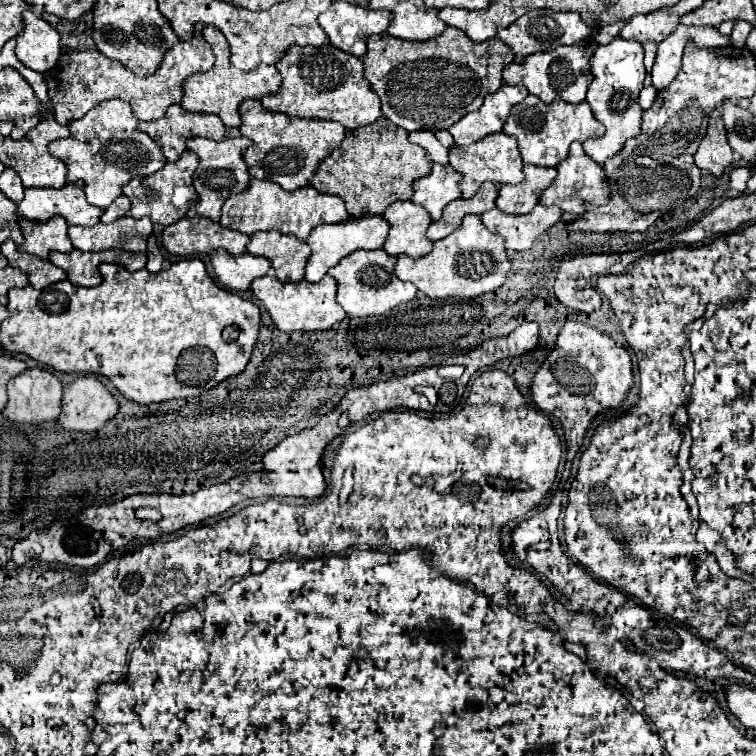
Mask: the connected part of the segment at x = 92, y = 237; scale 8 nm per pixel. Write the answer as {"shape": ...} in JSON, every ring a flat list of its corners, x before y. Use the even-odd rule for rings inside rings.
{"shape":[[119,218,111,224,95,224,91,228,69,226,69,238,77,250,97,252,97,250,127,250,127,252,145,252,147,238,153,230,149,218]]}

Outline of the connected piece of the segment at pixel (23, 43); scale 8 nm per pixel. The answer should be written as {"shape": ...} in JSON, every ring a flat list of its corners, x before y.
{"shape":[[29,8,23,12,23,32,15,40,17,58,35,72,49,72,61,56,59,32]]}

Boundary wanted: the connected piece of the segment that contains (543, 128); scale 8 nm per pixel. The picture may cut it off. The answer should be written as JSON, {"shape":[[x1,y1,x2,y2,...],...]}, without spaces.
{"shape":[[527,96,521,104,517,104,511,110,511,116,507,116,507,124,503,126,503,132,517,140,523,164,557,166,561,160,567,158,571,142,575,140,585,142,587,138,599,138,603,136,605,128,603,124,599,124,599,120,595,120,587,102,567,104,565,100,555,98,551,104,545,104,535,96]]}

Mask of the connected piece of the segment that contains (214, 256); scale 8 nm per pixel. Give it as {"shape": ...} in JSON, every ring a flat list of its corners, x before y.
{"shape":[[219,250,219,252,209,252,209,256,219,282,235,292,247,290,253,278,265,276,271,268,267,258,251,256,251,254,231,256,229,252]]}

